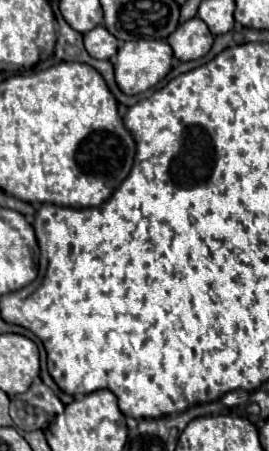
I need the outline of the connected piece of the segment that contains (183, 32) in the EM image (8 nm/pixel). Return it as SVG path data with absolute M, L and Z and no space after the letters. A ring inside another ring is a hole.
M192 18L180 24L168 36L168 44L172 46L174 56L184 62L204 56L212 48L212 42L214 42L214 36L210 34L208 26L200 18Z

